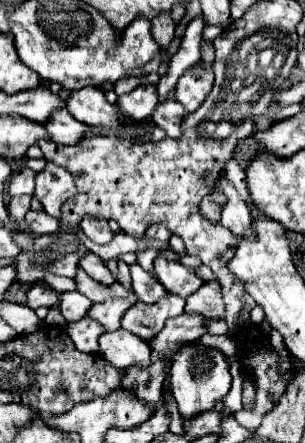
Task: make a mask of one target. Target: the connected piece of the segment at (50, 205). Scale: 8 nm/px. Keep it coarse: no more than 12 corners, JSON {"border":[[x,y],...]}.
{"border":[[55,163],[35,177],[35,197],[57,217],[77,189]]}

